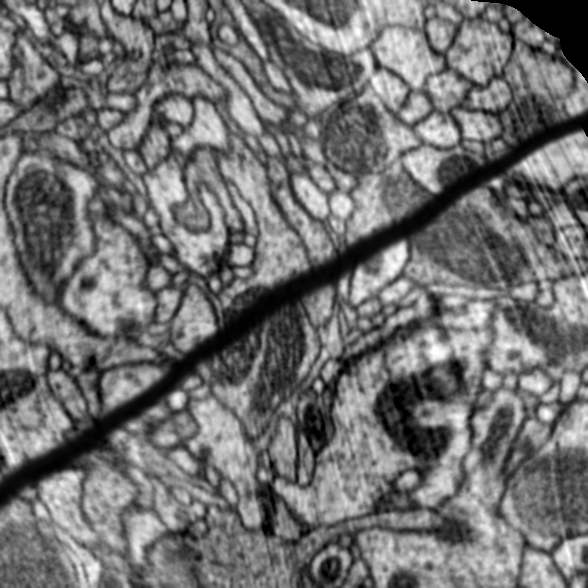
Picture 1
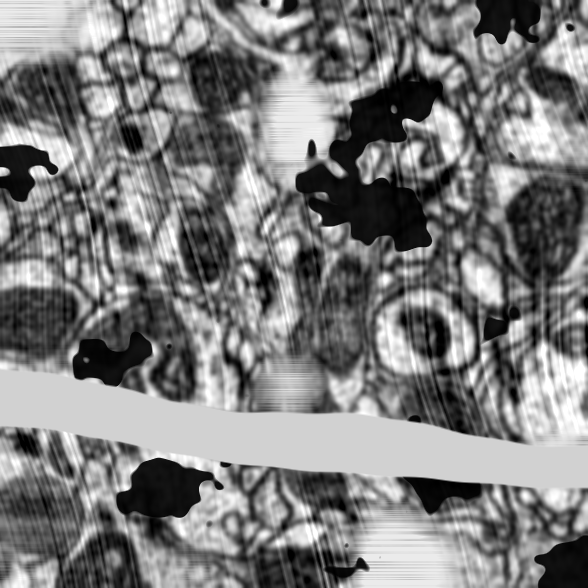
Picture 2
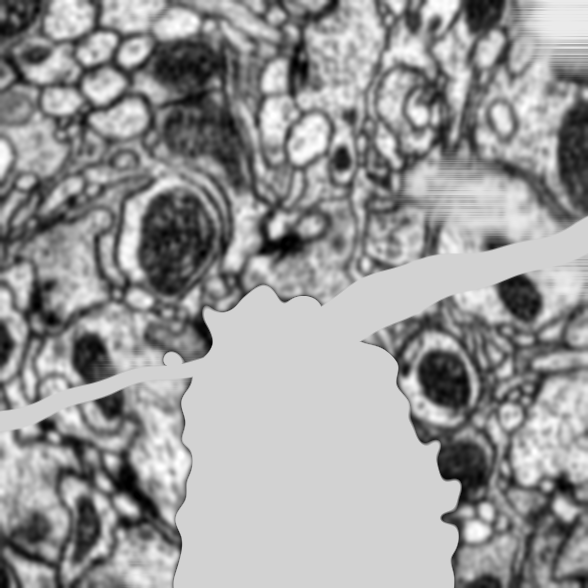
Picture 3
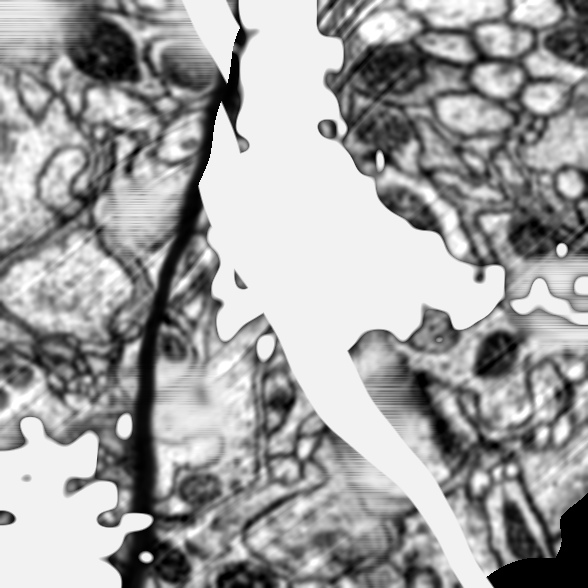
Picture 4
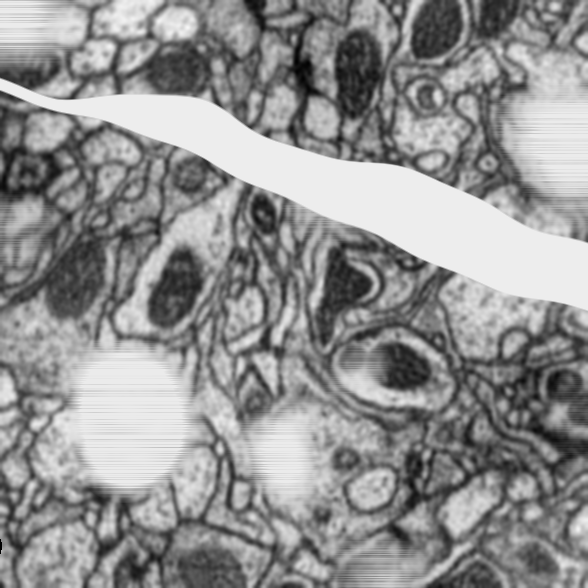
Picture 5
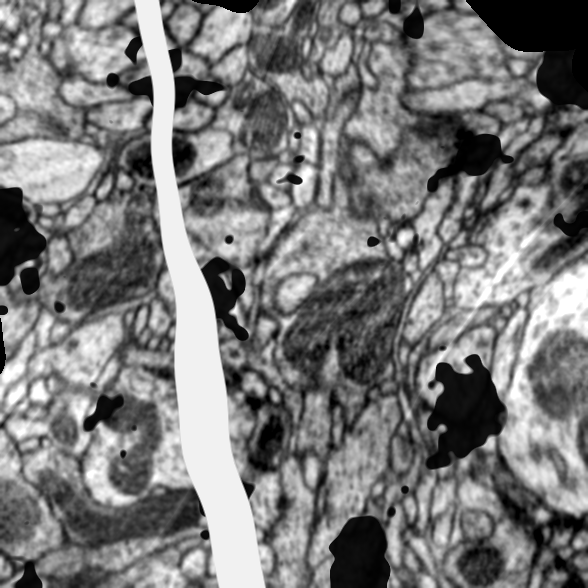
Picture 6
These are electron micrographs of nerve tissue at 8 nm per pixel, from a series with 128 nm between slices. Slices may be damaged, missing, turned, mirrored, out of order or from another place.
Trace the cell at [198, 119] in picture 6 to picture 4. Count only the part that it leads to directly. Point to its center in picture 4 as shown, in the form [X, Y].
[494, 79]

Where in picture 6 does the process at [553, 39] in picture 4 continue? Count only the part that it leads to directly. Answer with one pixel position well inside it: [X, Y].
[82, 95]

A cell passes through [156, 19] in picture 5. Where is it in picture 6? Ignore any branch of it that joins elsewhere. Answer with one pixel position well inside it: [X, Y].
[232, 69]

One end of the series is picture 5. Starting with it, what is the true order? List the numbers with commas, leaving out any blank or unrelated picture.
5, 4, 3, 2, 1, 6

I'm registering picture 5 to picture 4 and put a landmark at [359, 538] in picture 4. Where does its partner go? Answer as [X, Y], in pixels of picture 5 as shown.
[189, 575]

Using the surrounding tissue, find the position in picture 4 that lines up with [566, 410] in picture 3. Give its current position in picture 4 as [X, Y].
[17, 391]

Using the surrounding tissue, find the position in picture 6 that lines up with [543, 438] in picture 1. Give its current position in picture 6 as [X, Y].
[29, 465]

